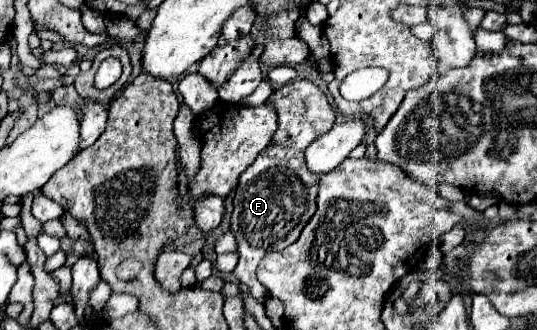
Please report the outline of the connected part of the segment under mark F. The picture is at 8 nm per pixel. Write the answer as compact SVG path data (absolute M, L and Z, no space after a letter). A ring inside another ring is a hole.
M294 80L284 84L268 98L268 102L276 106L278 130L264 152L240 176L240 184L234 192L232 212L232 232L236 236L240 254L234 274L240 282L250 286L252 296L262 304L268 296L266 290L256 282L256 268L268 252L282 250L296 242L302 228L314 216L320 174L308 170L304 152L308 144L326 134L336 120L334 108L330 106L326 94L310 80Z

